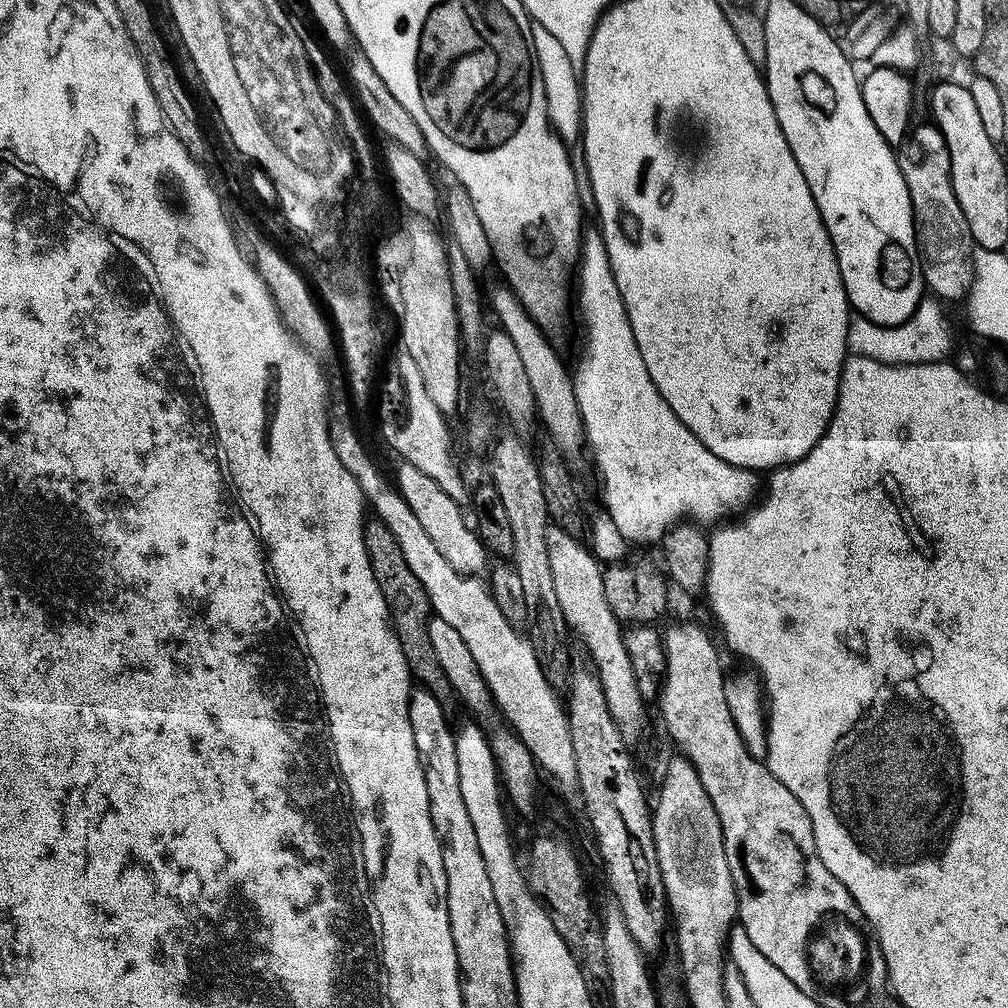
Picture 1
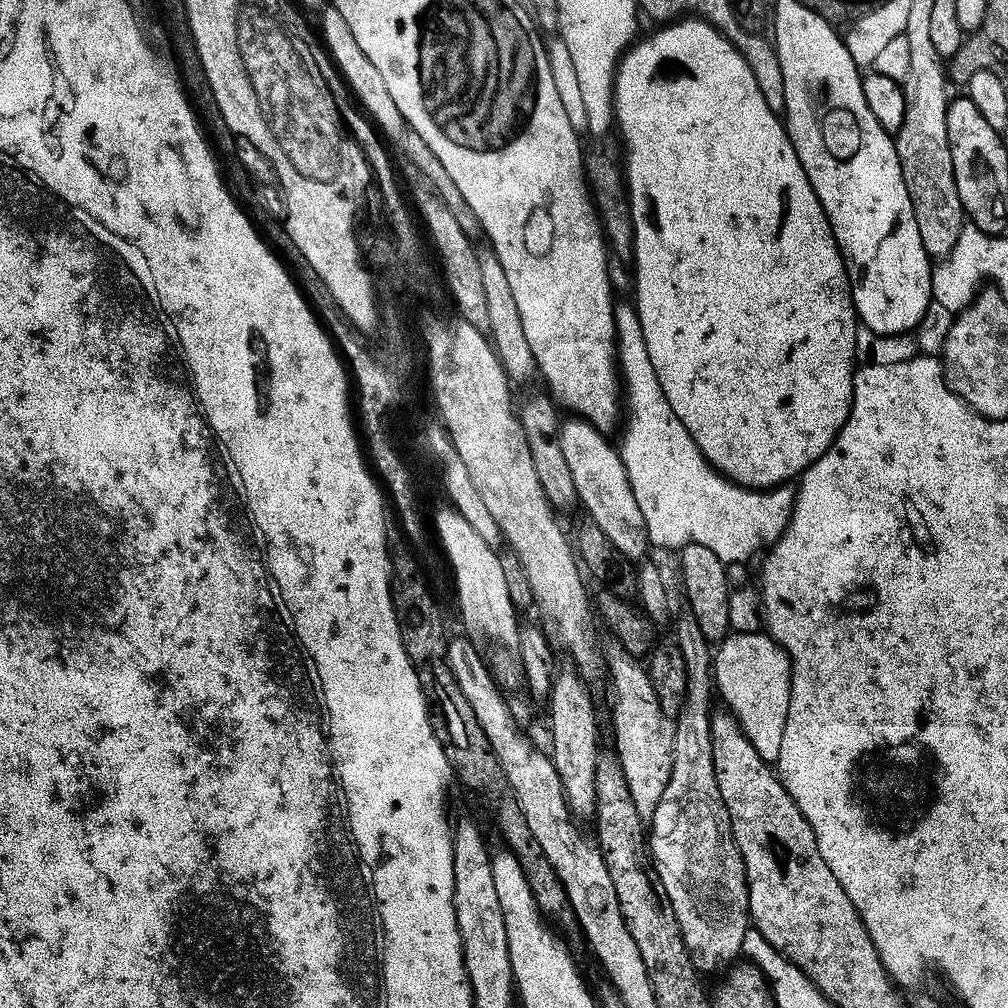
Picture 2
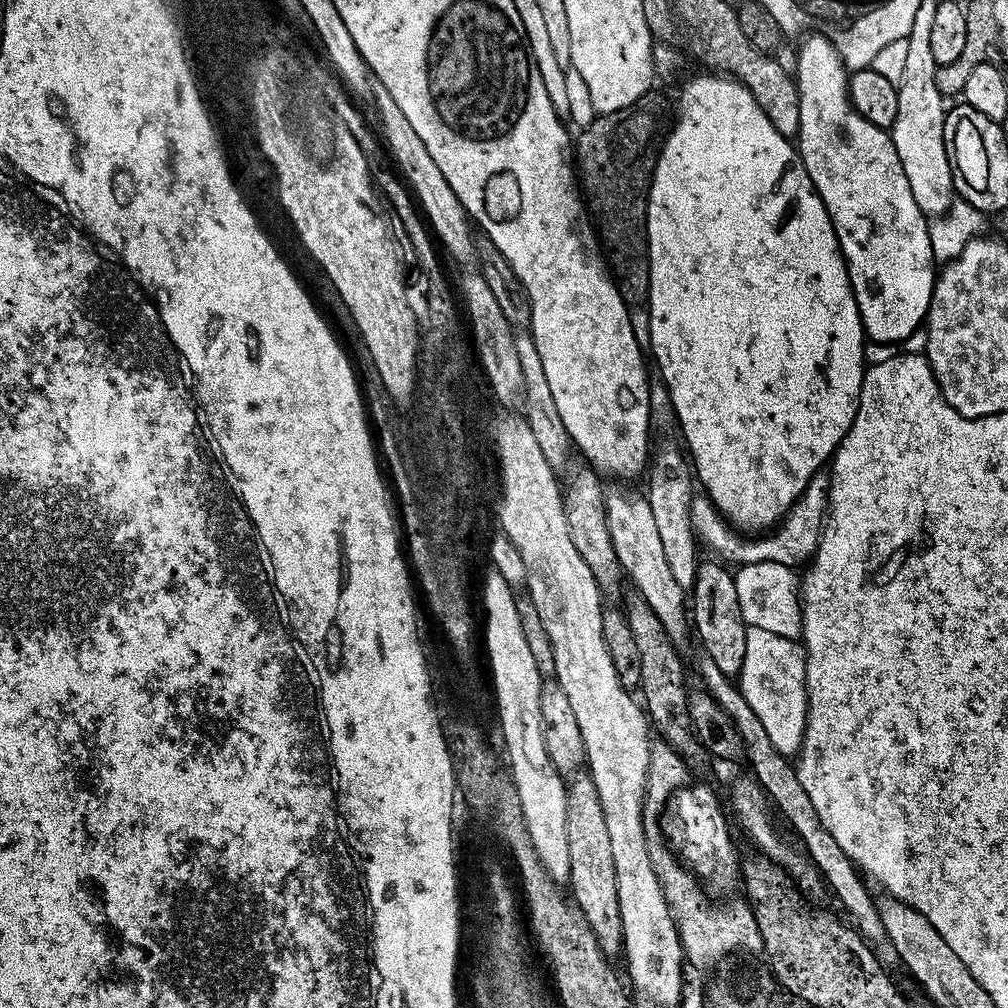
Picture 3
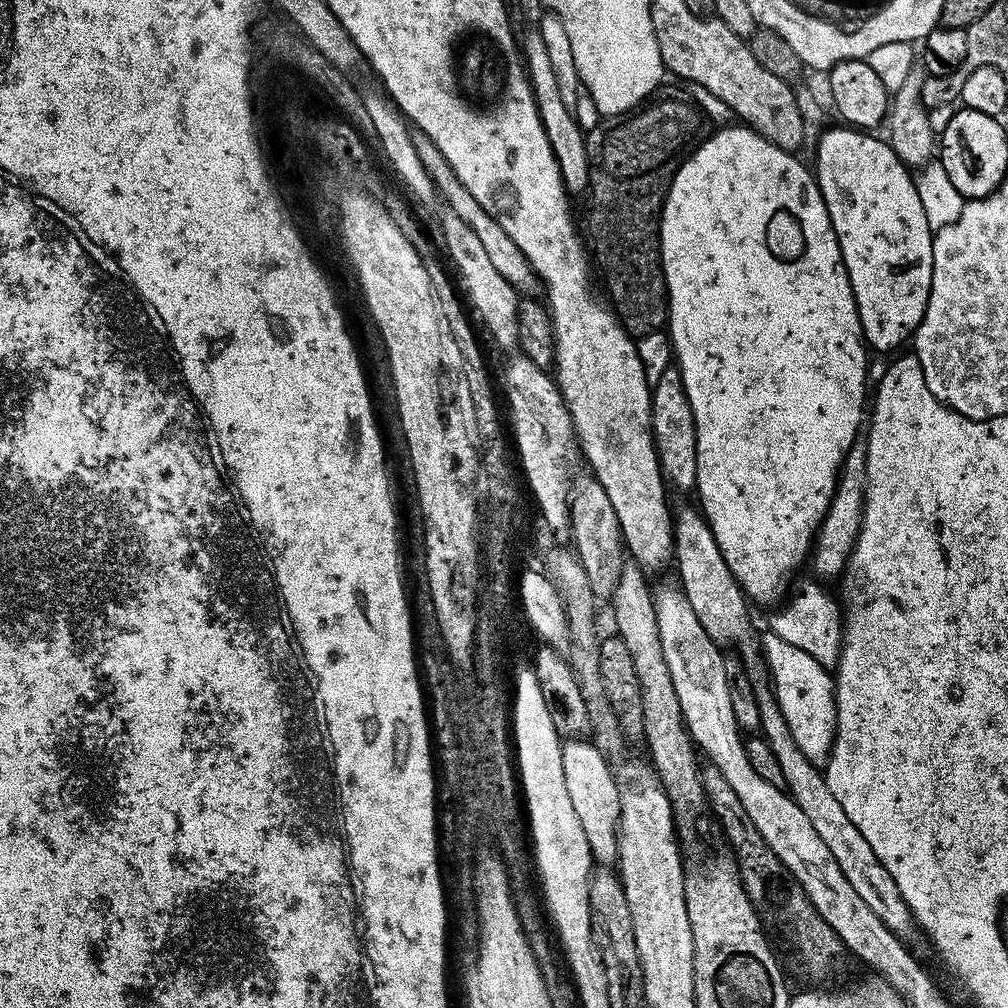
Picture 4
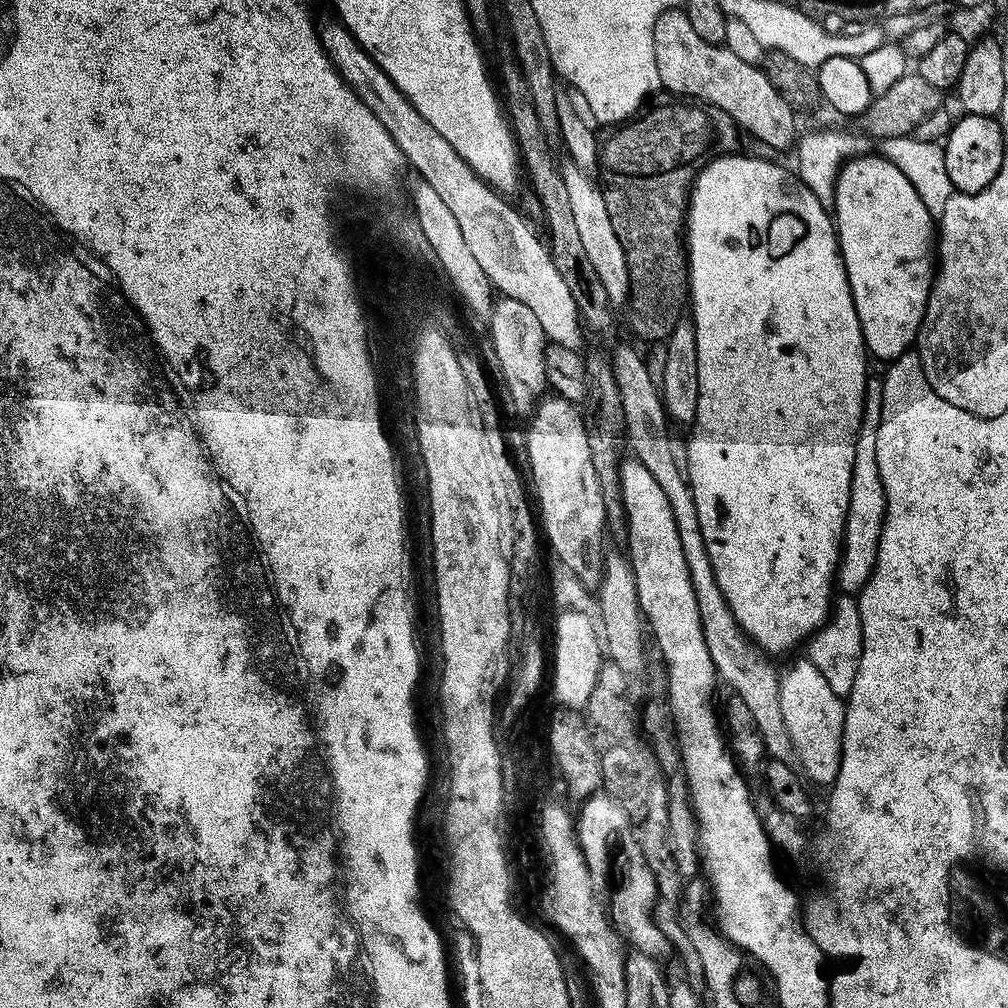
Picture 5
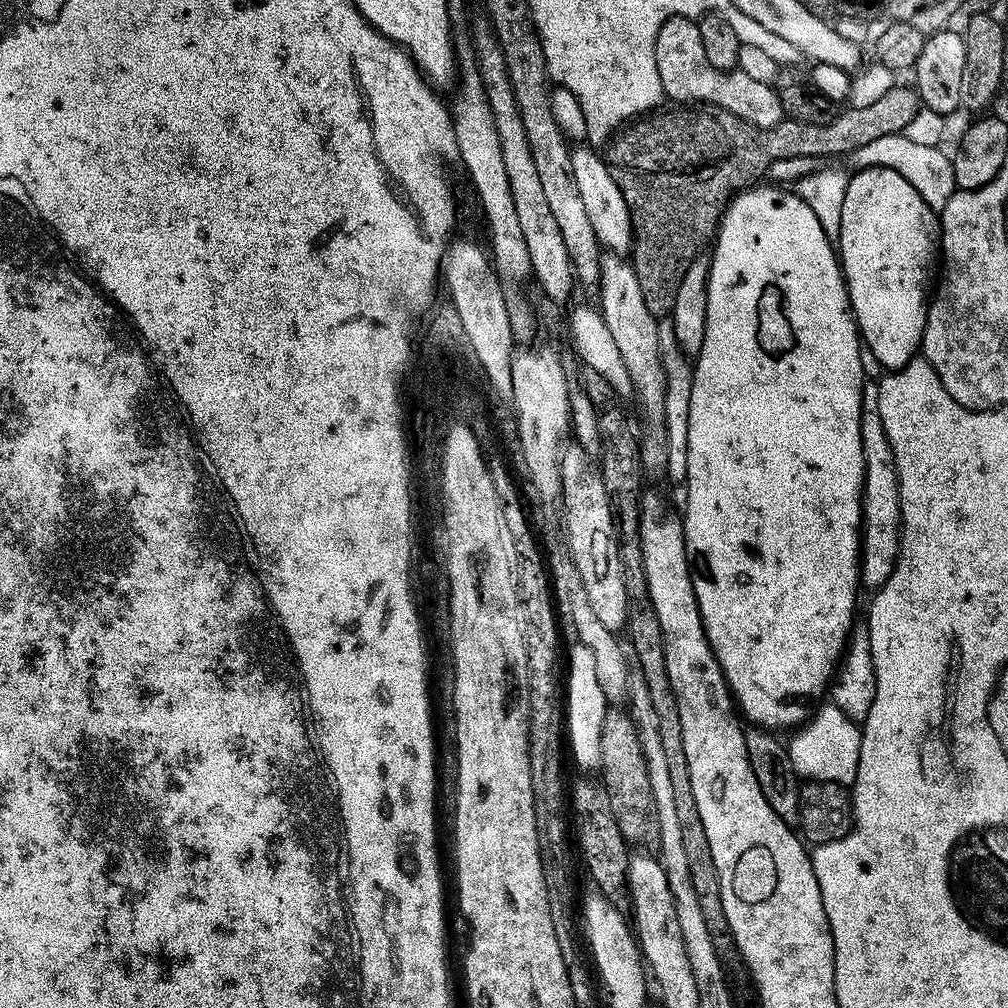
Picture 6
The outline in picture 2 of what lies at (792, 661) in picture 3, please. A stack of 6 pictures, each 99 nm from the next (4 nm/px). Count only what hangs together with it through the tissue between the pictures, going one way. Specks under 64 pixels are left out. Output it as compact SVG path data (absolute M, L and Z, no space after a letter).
M763 631L742 632L723 637L720 649L714 652L714 688L725 700L727 707L740 723L740 728L750 738L754 750L762 759L772 766L779 761L782 734L786 730L786 718L790 710L790 690L792 689L792 663L788 661L788 654Z

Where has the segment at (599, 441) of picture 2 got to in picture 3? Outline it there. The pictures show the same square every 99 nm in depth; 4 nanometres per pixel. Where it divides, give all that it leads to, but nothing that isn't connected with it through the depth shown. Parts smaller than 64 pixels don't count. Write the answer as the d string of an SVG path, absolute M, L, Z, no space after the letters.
M620 488L607 489L604 501L604 517L610 530L610 538L614 542L616 557L620 562L623 575L636 583L635 591L646 602L650 602L650 610L658 616L665 632L672 638L678 637L686 624L686 592L679 588L670 574L669 563L666 562L665 551L662 550L661 537L658 535L654 515L643 495L635 496L632 492L623 492Z

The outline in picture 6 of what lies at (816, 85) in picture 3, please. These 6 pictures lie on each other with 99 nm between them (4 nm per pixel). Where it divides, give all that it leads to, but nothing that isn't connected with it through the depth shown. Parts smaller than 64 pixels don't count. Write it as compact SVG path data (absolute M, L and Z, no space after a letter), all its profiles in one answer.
M883 167L862 168L851 173L842 205L838 259L844 269L848 302L856 318L863 347L872 351L873 358L884 370L906 366L921 351L920 339L926 326L930 300L928 284L924 281L924 260L932 260L935 256L937 259L939 242L937 213L922 202L922 194L918 194L902 174Z

